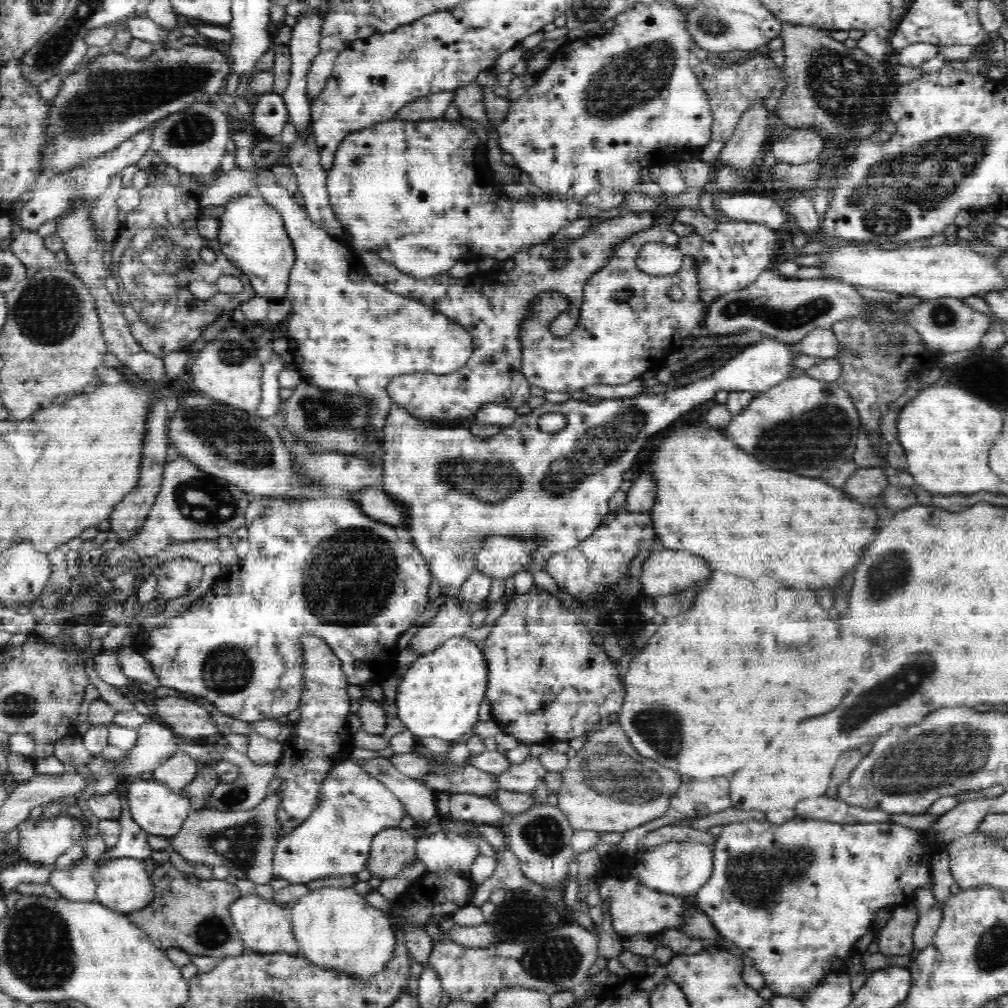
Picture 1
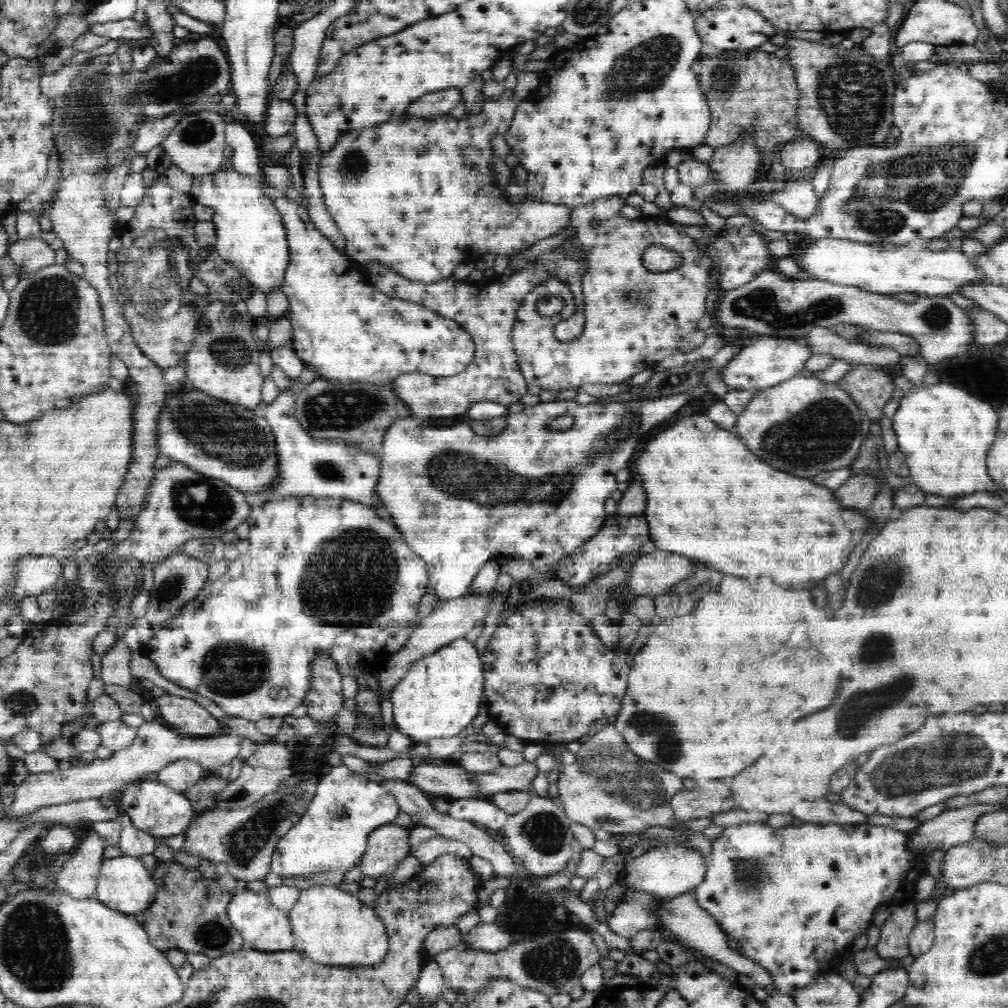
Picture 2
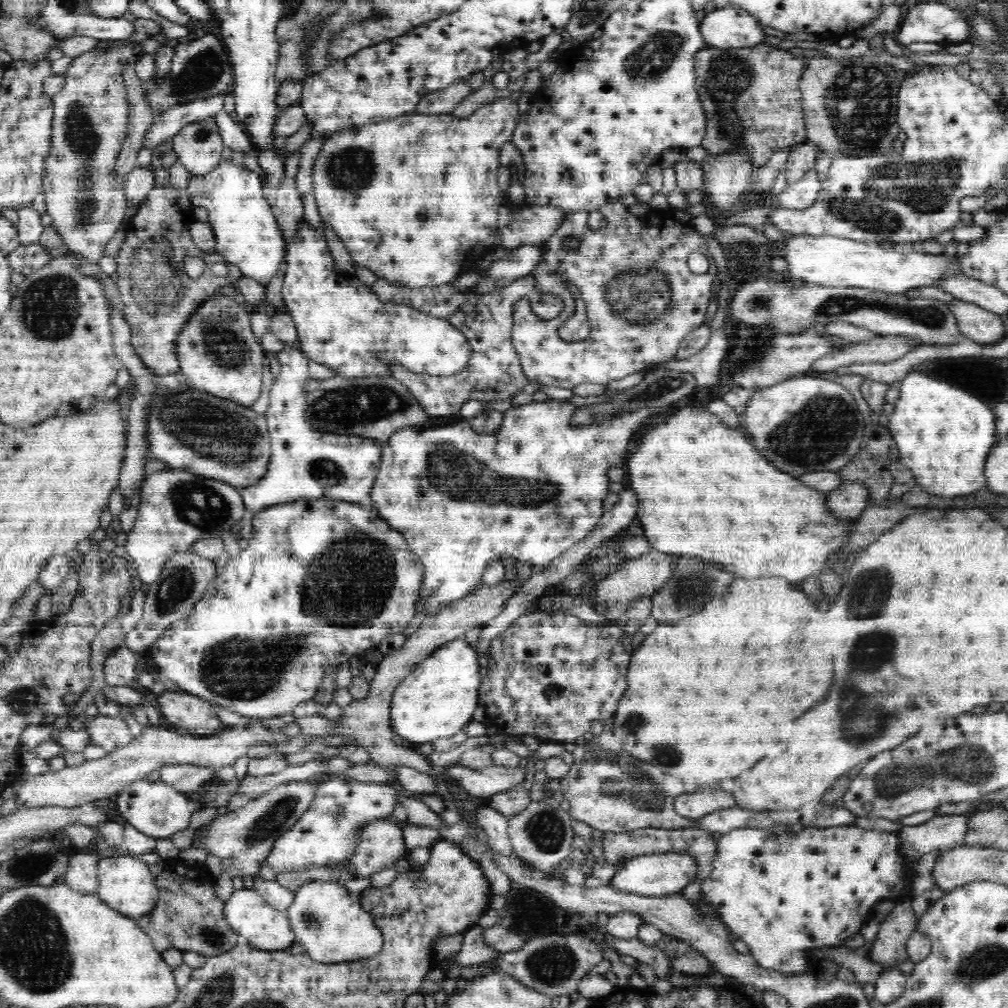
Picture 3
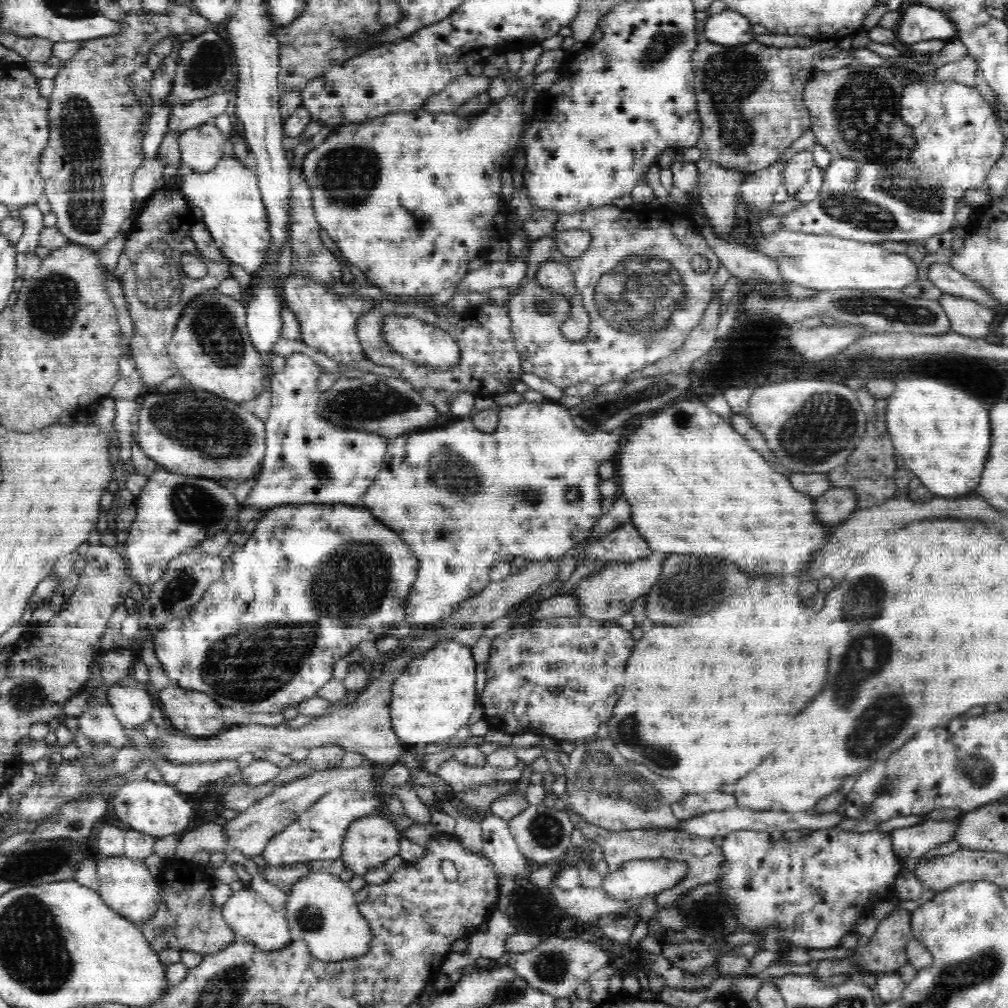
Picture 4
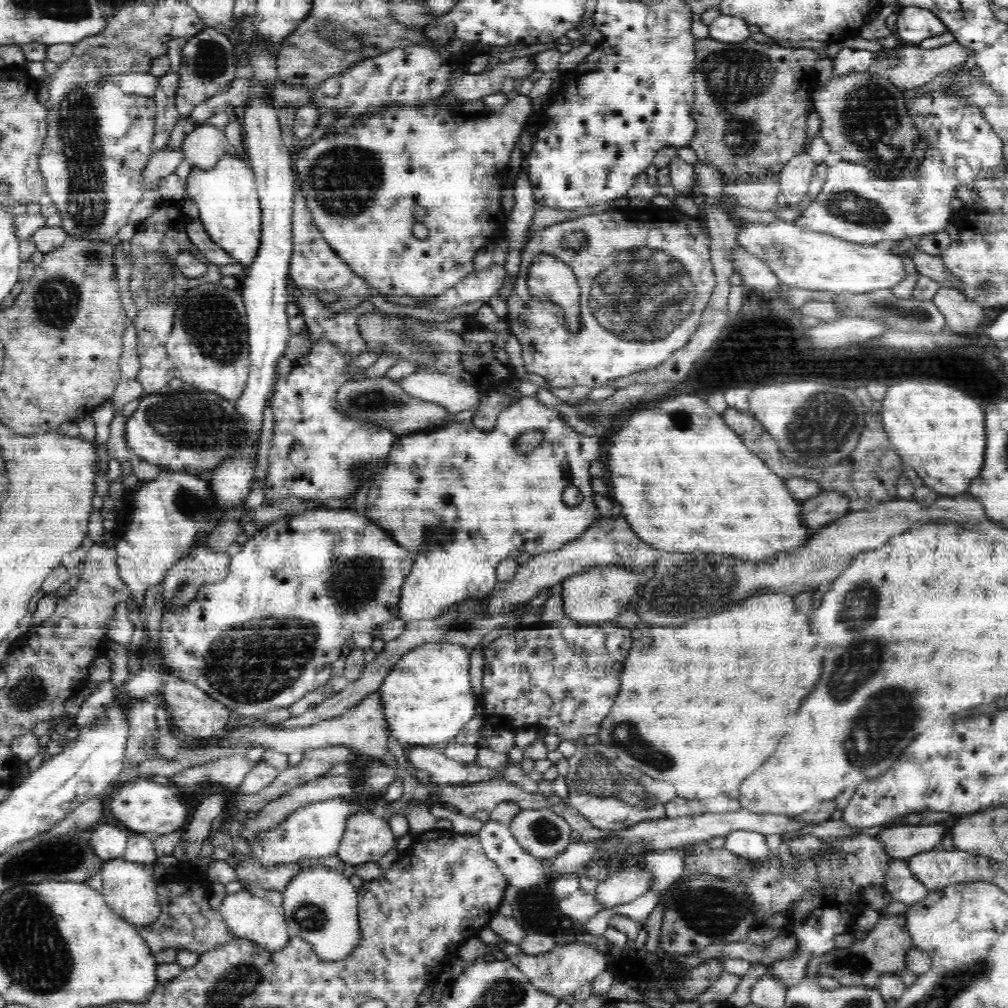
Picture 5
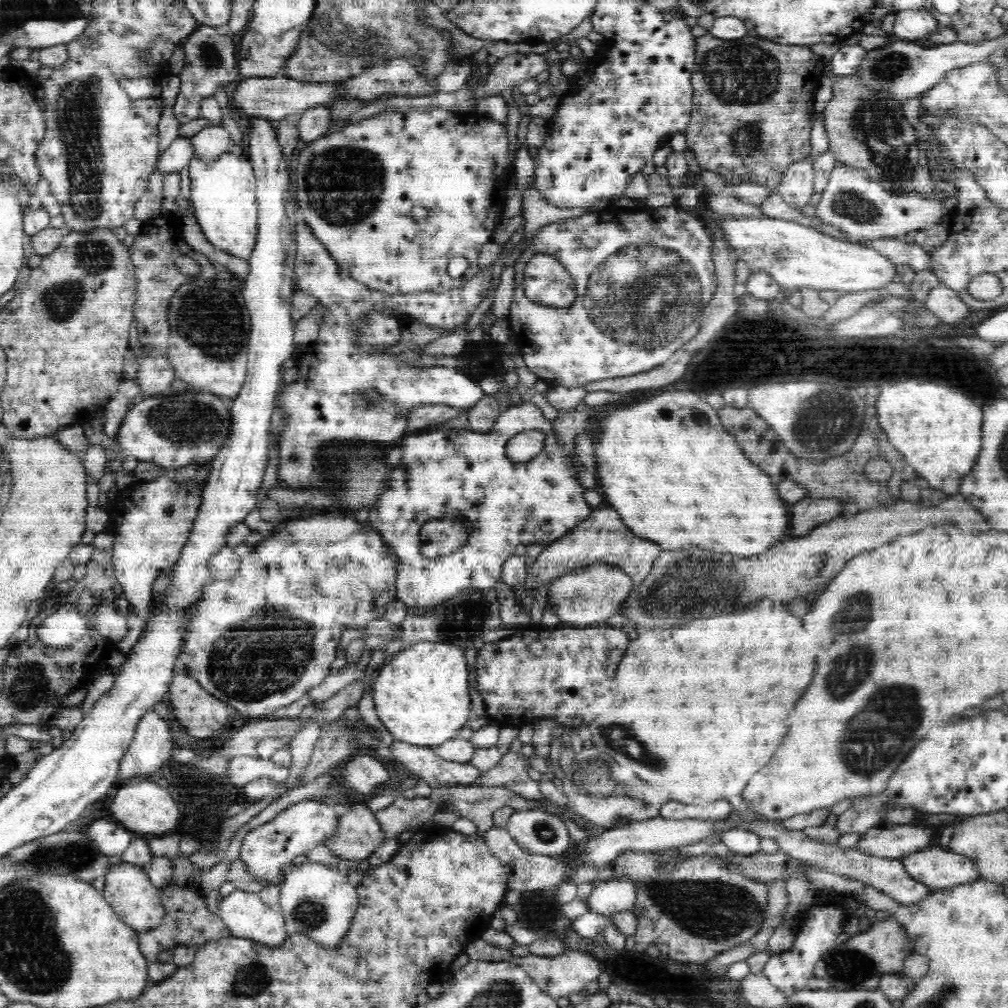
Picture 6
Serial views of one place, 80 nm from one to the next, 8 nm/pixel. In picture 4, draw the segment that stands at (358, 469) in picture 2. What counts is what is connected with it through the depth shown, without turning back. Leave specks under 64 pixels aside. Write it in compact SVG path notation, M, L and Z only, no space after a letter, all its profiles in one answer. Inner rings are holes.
M294 353L285 360L286 366L284 370L278 373L272 373L270 375L270 388L271 394L271 407L269 408L268 418L265 422L265 457L263 458L262 468L264 472L261 472L260 480L256 484L256 488L252 489L252 494L248 498L248 504L256 510L268 510L278 504L290 505L290 504L302 504L306 502L312 502L314 504L328 504L328 502L340 502L340 504L350 504L350 502L356 502L358 496L365 496L370 486L373 485L380 468L382 468L382 462L384 462L384 456L386 456L386 450L388 450L389 438L382 435L374 435L366 430L356 429L344 429L340 425L336 425L330 421L324 420L324 417L320 417L318 413L318 398L322 391L318 390L318 377L322 376L322 367L315 361L309 360L301 353Z

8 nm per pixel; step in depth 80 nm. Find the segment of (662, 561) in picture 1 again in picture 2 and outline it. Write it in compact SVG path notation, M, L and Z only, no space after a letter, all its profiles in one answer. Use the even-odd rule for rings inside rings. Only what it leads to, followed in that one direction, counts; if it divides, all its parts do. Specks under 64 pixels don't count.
M654 548L632 564L628 574L628 593L636 597L656 597L670 592L678 582L690 578L698 560L683 554Z

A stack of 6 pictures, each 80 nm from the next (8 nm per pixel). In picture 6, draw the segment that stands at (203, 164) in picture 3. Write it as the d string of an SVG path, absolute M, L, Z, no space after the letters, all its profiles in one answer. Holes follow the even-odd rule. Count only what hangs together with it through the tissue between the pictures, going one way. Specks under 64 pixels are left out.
M208 125L201 132L191 138L194 146L194 158L205 165L212 165L221 154L229 153L232 140L228 130L221 125Z

